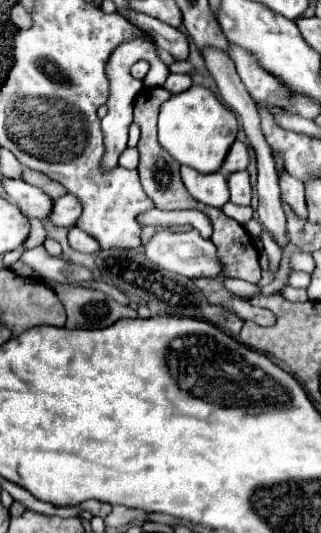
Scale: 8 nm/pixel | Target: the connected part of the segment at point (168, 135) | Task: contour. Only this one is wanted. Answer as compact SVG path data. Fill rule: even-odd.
M199 85L173 95L159 113L159 143L181 165L195 167L199 173L211 173L223 167L223 161L237 137L237 129L239 123L235 113L223 107L207 87Z

